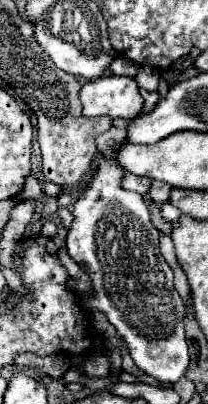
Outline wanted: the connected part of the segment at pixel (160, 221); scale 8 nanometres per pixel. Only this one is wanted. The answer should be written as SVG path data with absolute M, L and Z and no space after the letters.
M151 202L151 204L149 204L149 212L151 212L151 222L153 222L153 226L155 226L159 232L163 232L163 234L171 234L173 224L167 222L167 220L161 216L161 206L159 206L157 202Z

